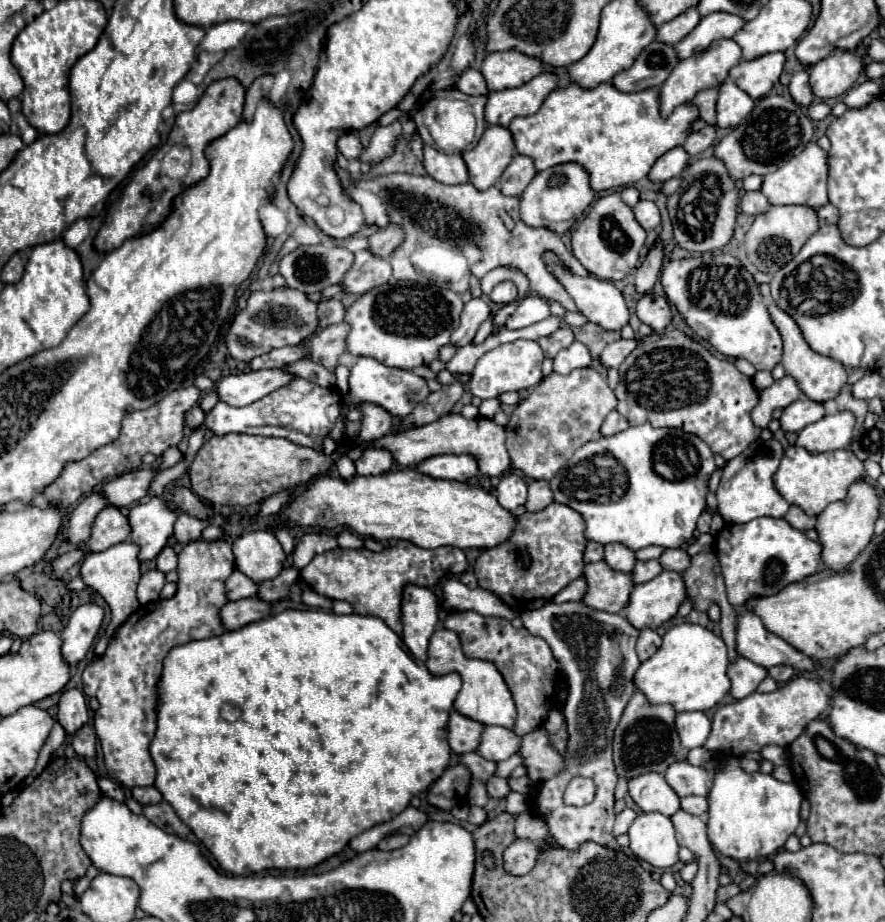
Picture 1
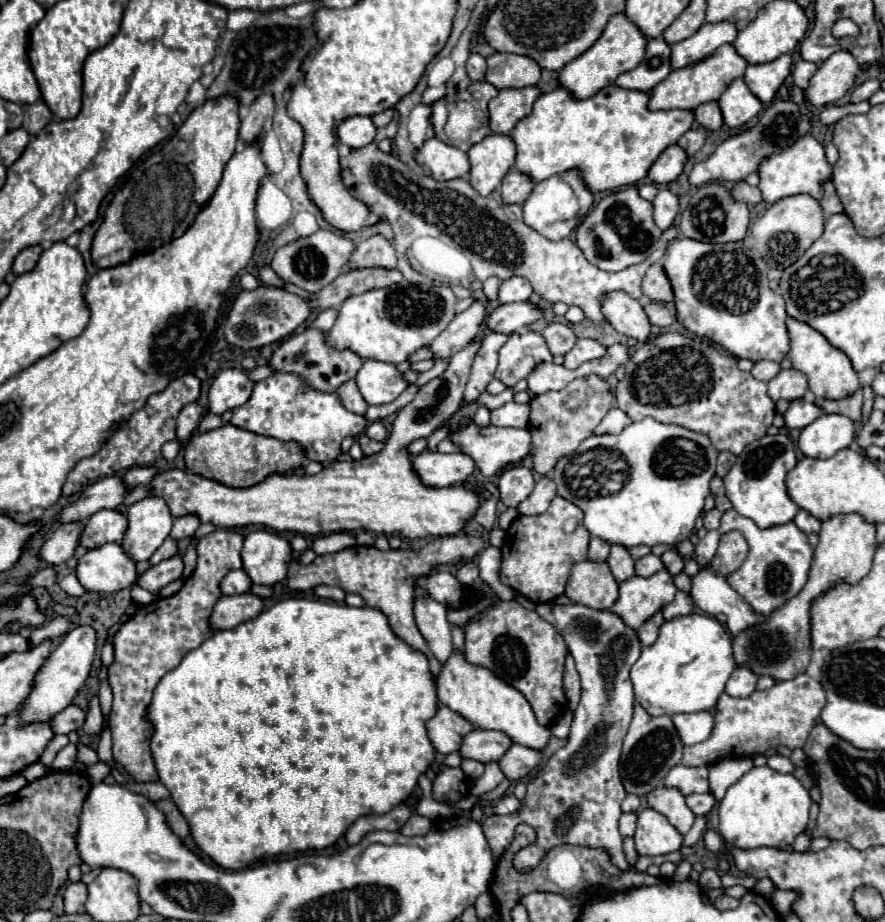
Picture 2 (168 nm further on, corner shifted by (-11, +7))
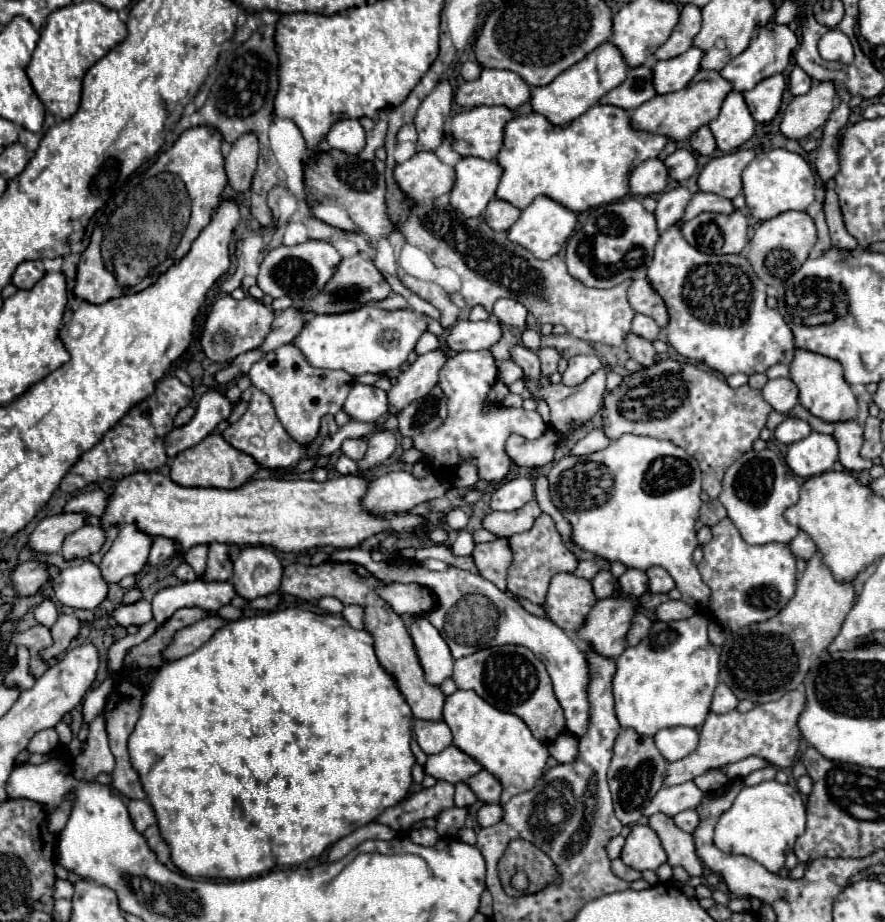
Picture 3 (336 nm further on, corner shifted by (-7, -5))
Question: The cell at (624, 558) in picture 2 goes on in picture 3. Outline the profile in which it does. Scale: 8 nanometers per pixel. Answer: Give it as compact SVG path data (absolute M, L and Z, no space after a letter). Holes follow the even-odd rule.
M599 572L595 578L593 578L593 594L595 598L609 598L613 594L613 588L615 588L615 578L611 576L611 572Z

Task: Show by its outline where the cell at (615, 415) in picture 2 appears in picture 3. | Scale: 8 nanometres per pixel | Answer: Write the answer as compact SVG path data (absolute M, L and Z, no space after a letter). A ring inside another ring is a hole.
M593 428L593 430L589 430L589 434L585 436L585 438L581 438L573 448L571 448L571 456L587 456L587 454L593 454L593 452L597 452L597 450L603 450L605 446L609 446L611 444L611 440L609 438L605 438L605 434L603 434L603 430L597 430L597 428Z

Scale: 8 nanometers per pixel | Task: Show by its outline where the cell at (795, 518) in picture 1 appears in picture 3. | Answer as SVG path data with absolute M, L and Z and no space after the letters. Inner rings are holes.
M799 532L797 538L793 538L793 542L789 542L789 550L797 560L809 560L817 552L817 546L805 532Z

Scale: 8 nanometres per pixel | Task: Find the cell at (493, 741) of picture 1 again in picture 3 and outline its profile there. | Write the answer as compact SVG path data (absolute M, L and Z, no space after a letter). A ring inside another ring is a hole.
M447 746L443 752L427 756L423 770L425 770L425 774L433 776L435 780L445 780L449 784L457 784L457 782L463 782L465 778L471 778L473 774L477 774L481 770L481 766L473 758L463 754L457 746Z

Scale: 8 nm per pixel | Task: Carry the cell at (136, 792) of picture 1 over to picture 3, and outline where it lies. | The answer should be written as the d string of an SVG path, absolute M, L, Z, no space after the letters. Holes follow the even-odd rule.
M131 800L127 804L127 808L129 808L129 816L131 816L137 832L143 832L147 826L155 824L155 814L147 800Z

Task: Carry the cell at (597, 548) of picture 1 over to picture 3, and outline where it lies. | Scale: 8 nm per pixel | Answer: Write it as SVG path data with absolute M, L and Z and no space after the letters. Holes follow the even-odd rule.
M581 560L581 562L579 562L579 566L577 566L577 570L575 570L573 574L575 574L575 576L581 576L581 578L591 580L599 570L601 570L601 568L599 568L599 564L597 564L595 560Z

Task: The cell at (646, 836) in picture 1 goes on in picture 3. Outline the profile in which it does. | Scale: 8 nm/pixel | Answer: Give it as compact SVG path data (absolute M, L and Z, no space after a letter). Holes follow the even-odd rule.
M637 824L631 828L631 834L625 840L621 860L639 872L657 870L661 864L667 862L667 854L657 834L649 826Z

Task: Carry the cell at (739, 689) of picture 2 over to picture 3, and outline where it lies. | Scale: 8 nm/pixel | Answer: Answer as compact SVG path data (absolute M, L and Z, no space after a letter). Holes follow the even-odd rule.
M717 684L715 688L715 694L713 694L713 700L711 700L711 712L715 714L725 714L725 712L731 712L737 708L737 698L733 698L733 692L729 690L729 686L725 684Z

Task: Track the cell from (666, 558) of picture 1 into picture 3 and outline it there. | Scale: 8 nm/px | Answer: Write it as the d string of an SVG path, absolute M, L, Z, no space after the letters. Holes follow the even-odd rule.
M659 566L649 568L645 574L647 574L647 586L649 586L649 590L655 592L655 594L661 594L661 592L667 594L669 590L675 588L675 582L673 582L673 578L669 576L669 572L667 572L667 570L661 570Z

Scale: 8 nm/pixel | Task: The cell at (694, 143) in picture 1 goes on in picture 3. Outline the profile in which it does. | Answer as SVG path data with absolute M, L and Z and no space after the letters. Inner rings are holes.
M683 148L681 150L675 150L671 156L667 156L665 166L669 170L669 178L675 180L675 182L687 180L695 172L695 168L697 168L693 152L683 150Z

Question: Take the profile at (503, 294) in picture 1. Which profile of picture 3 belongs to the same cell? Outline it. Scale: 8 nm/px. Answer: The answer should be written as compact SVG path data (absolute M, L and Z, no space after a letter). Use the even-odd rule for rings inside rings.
M501 298L501 300L495 302L493 316L497 316L497 320L505 326L525 328L527 310L525 310L525 306L521 306L519 302L513 302L511 298Z

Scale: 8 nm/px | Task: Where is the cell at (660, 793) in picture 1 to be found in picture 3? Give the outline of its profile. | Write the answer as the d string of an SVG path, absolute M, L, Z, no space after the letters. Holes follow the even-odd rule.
M655 814L653 818L649 818L649 826L661 838L663 850L667 852L667 864L671 868L681 866L681 868L687 870L689 876L701 876L703 864L695 854L691 834L685 834L683 830L677 830L677 826L673 826L673 820L665 814Z

